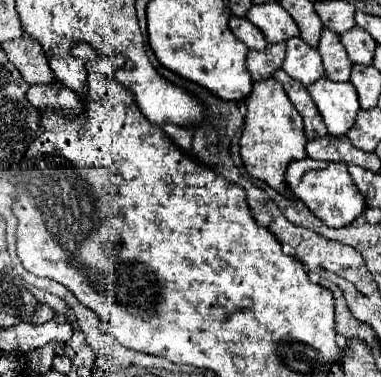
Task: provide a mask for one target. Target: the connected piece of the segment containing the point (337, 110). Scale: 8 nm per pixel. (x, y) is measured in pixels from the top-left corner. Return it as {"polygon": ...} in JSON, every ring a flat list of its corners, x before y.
{"polygon":[[324,76,316,84,310,84,308,92,324,118,328,134,346,134,360,112,356,88,350,82,332,82]]}

